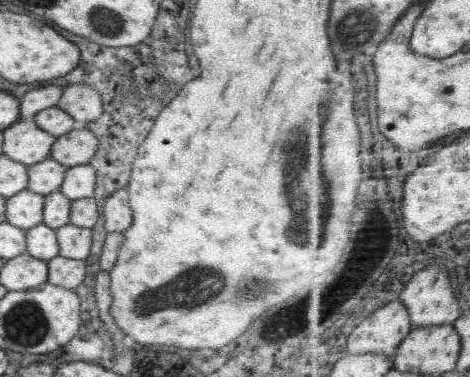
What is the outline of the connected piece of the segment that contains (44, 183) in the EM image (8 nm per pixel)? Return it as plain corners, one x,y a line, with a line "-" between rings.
46,158
40,163
27,167
28,189
38,195
50,195
57,192
63,183
67,168
57,161

